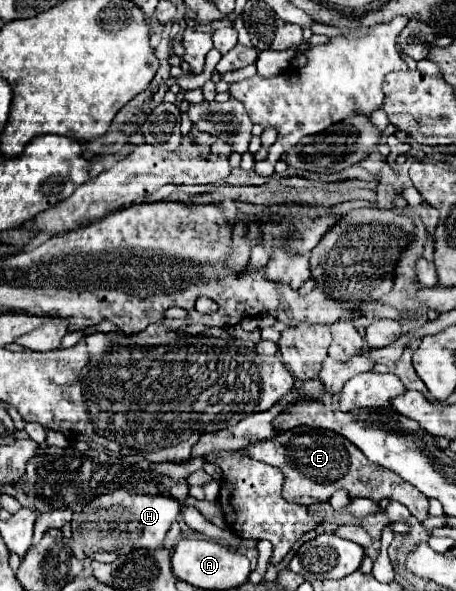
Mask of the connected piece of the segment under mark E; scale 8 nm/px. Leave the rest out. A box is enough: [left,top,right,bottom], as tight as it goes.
[245,426,429,522]

